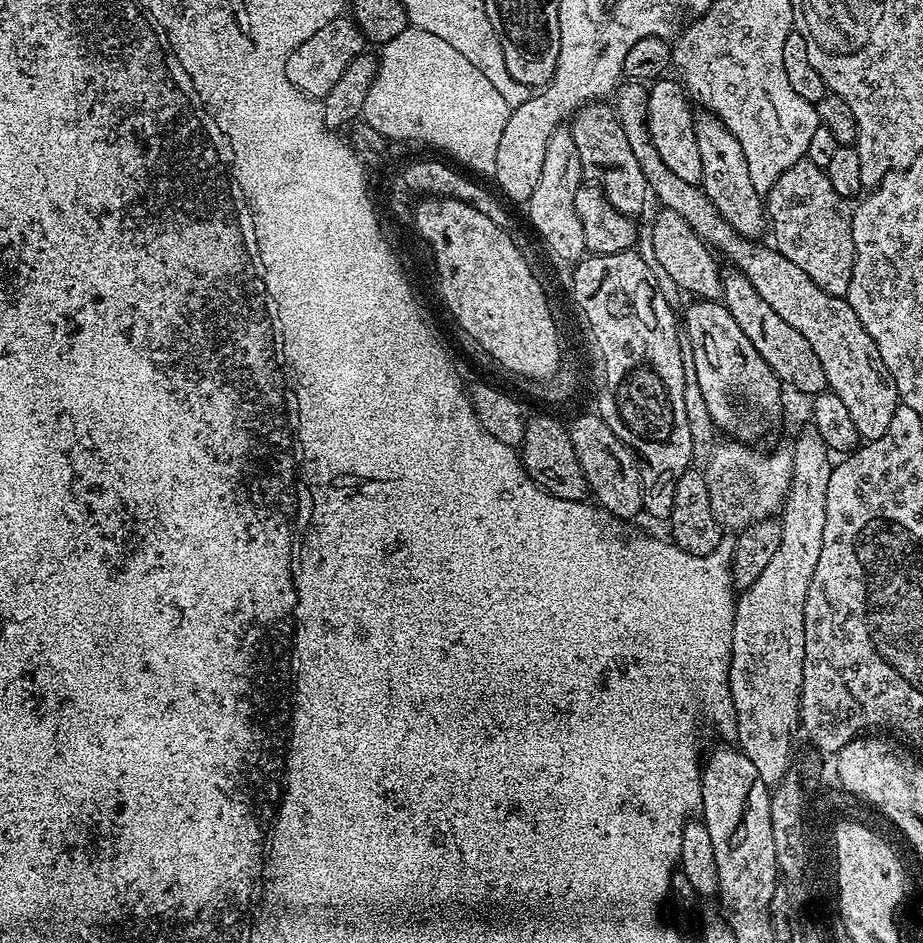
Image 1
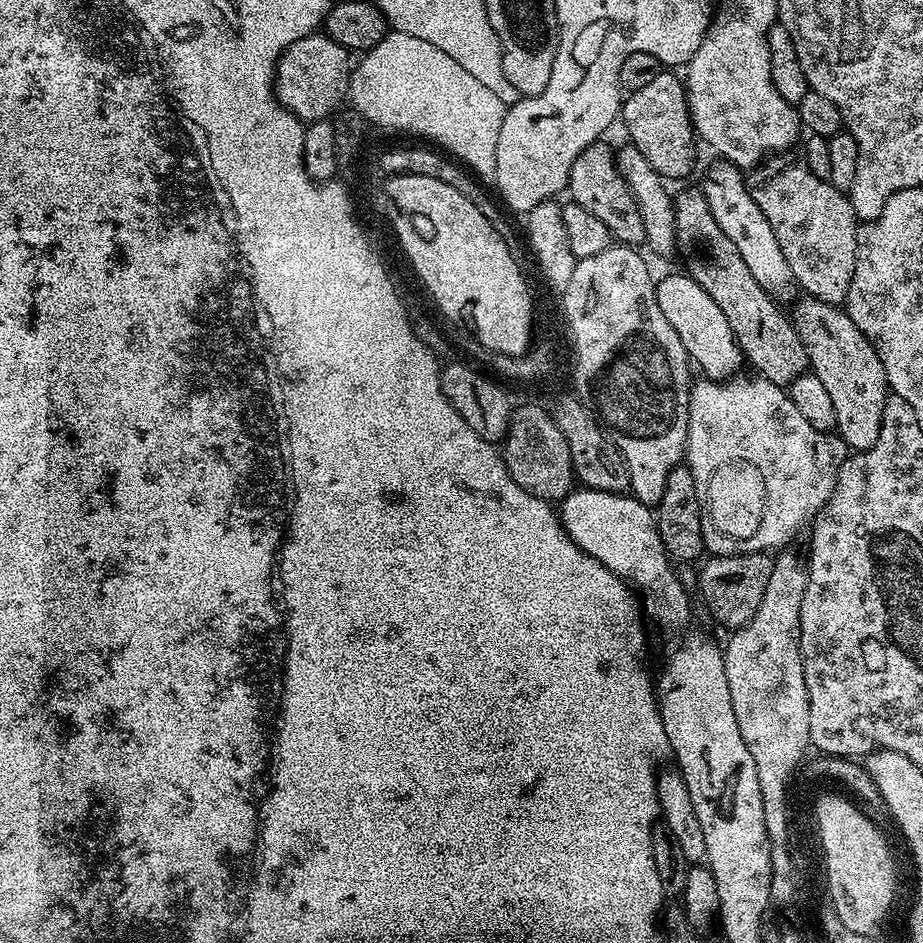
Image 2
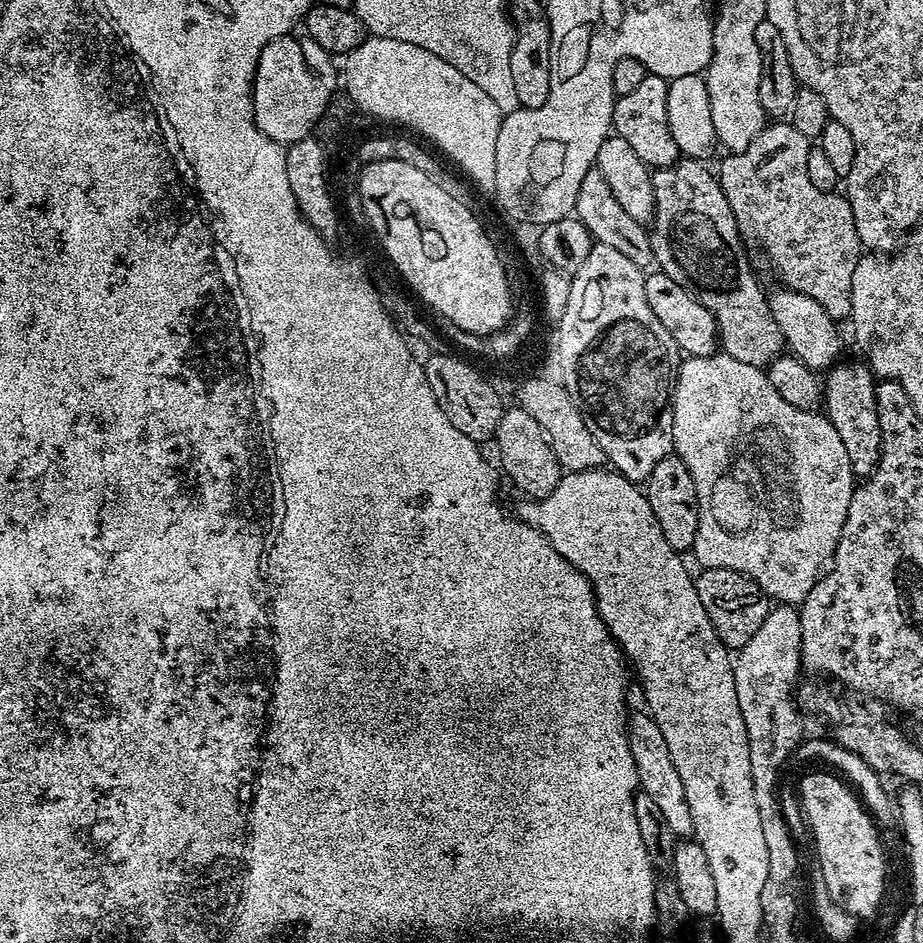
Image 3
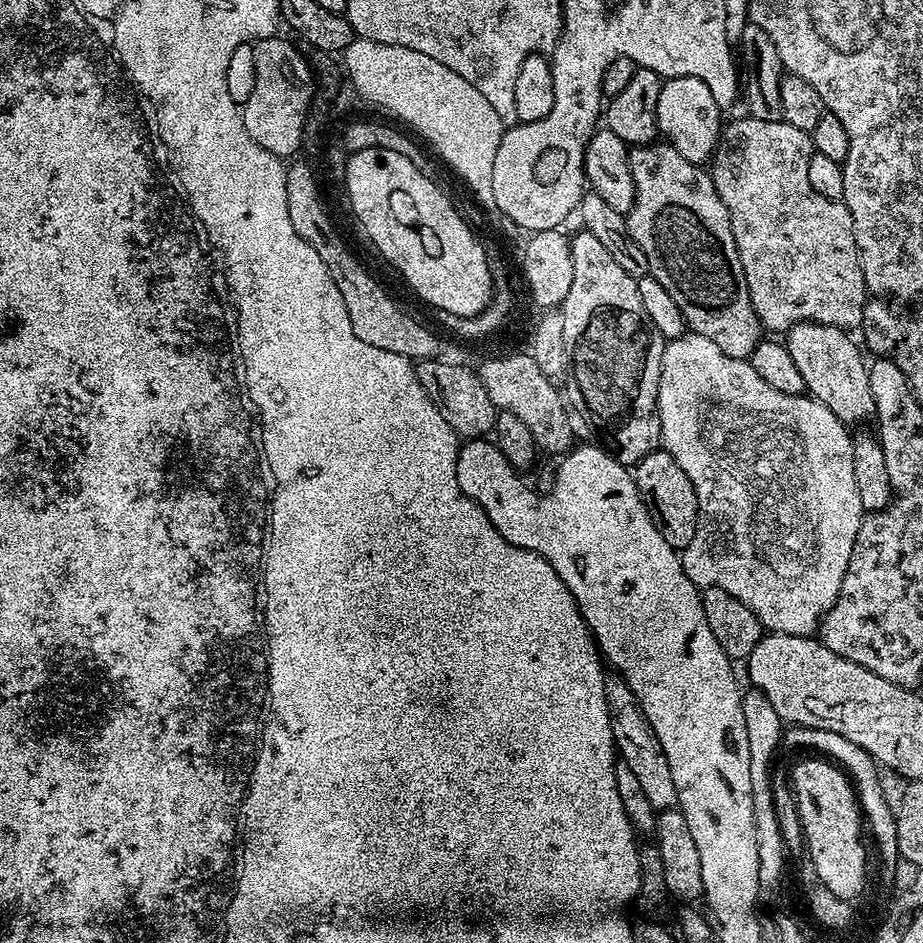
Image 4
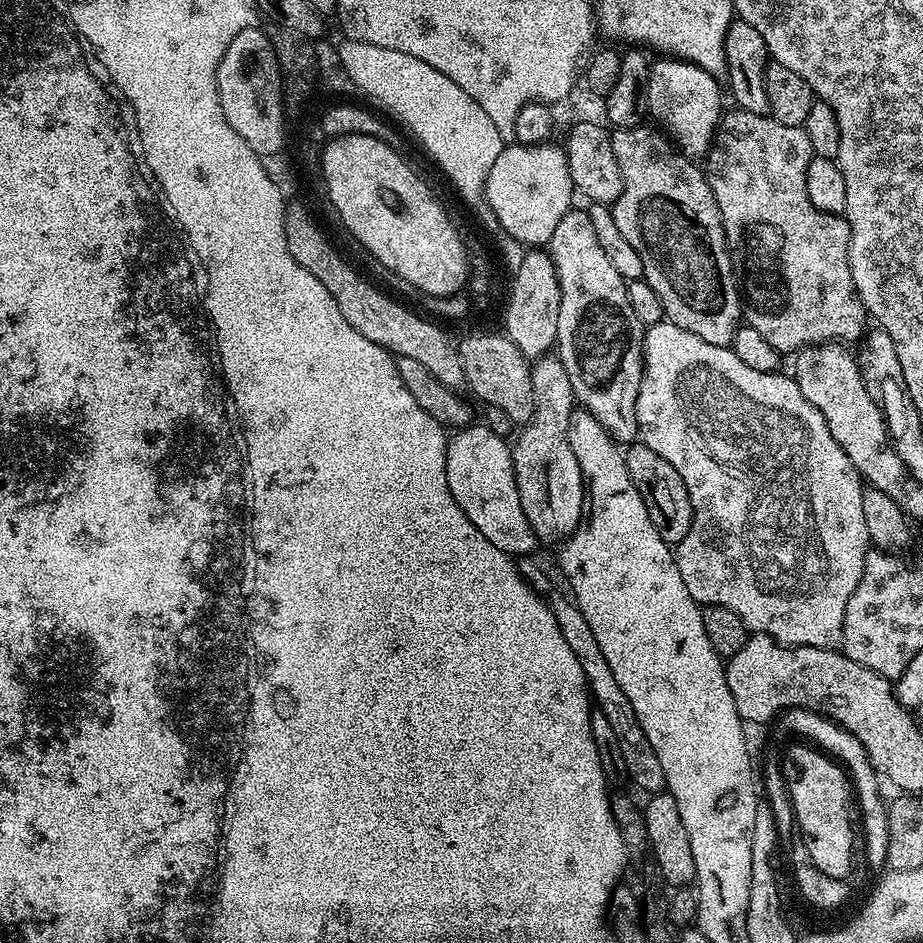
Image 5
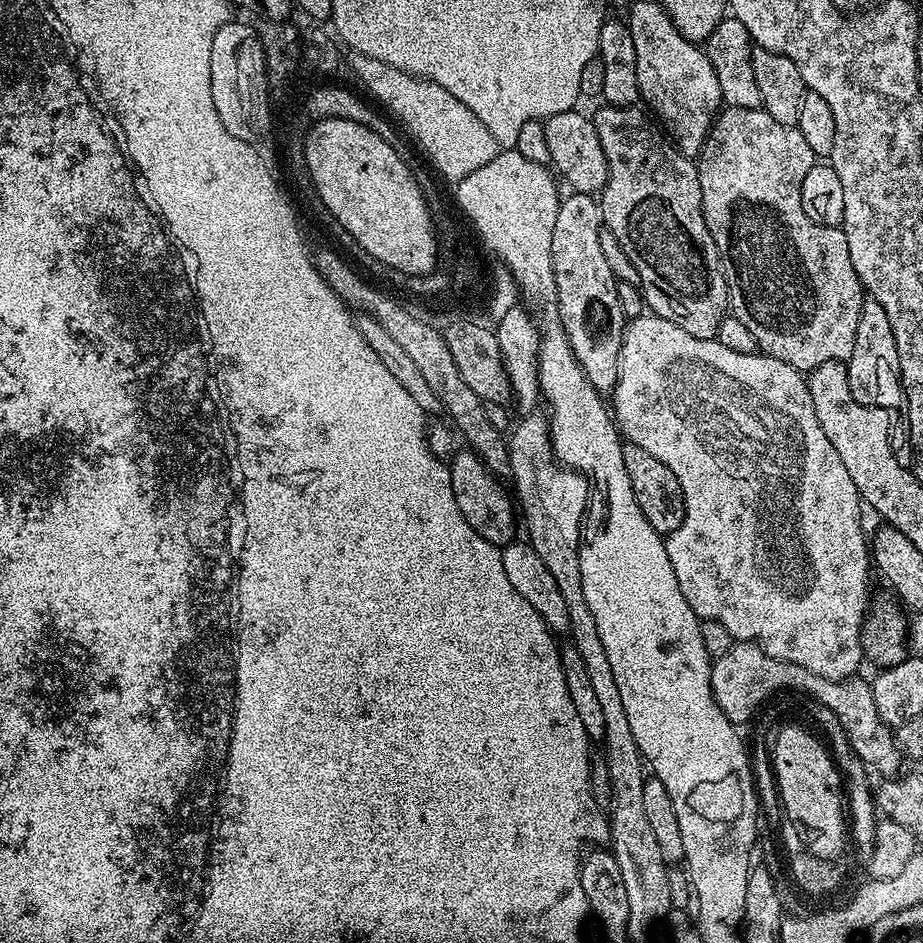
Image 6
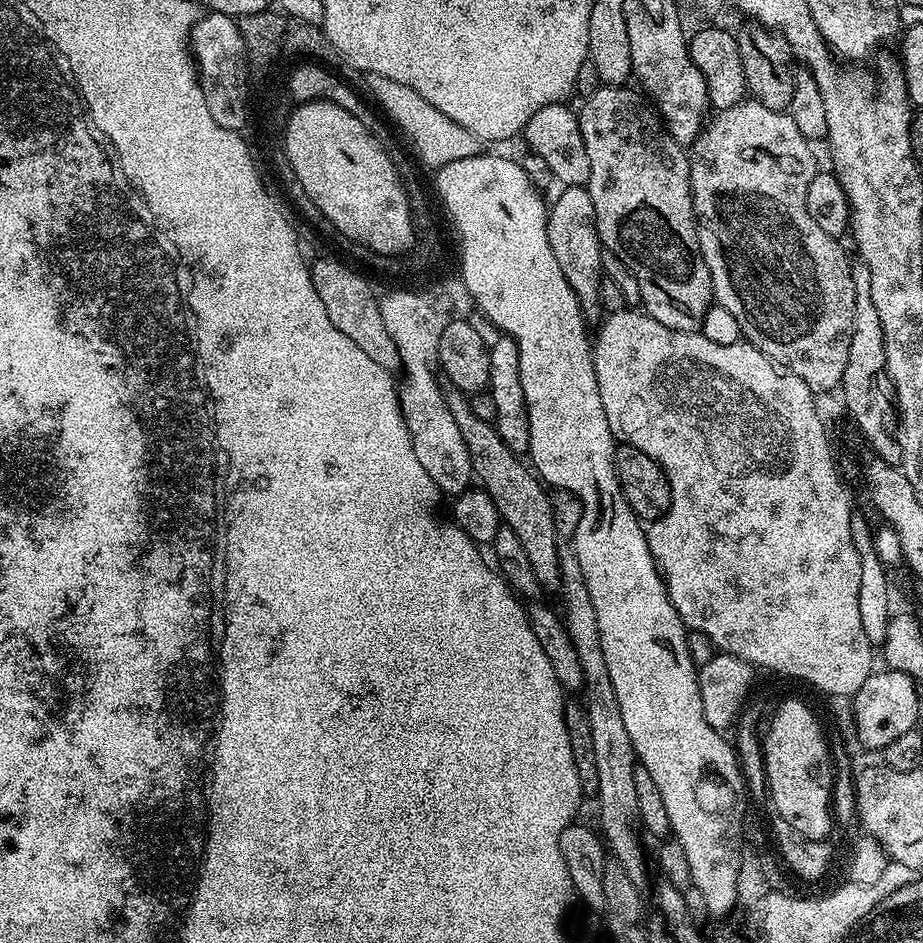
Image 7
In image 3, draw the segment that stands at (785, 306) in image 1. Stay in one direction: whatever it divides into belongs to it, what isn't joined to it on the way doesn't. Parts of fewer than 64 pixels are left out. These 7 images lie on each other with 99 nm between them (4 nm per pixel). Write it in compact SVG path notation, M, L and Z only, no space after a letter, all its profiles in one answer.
M859 359L858 361L846 360L837 362L827 369L822 380L824 385L822 408L846 446L846 454L852 463L853 473L857 477L867 478L872 475L872 471L880 461L882 446L882 430L878 426L878 402L876 401L878 380L867 363Z

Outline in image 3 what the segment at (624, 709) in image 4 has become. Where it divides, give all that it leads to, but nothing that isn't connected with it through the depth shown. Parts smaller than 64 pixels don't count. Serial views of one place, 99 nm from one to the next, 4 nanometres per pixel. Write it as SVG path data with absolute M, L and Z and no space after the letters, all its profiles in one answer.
M633 711L629 715L628 745L634 758L634 766L638 770L638 782L642 791L662 810L663 817L677 838L691 837L696 827L694 818L690 818L690 806L686 802L686 789L682 786L682 777L678 774L678 766L674 766L674 758L670 758L670 750L666 747L666 738L662 738L662 730L658 730L647 711Z

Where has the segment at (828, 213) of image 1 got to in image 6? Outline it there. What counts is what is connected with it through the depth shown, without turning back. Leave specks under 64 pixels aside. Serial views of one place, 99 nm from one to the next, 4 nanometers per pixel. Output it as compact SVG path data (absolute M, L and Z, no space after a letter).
M725 107L712 121L705 144L695 161L698 170L698 186L702 190L700 209L706 218L706 226L714 238L714 246L718 250L720 264L728 280L728 307L731 315L736 316L738 322L743 322L746 330L750 330L750 334L754 334L756 347L763 355L778 358L805 374L822 366L822 362L835 360L846 362L850 358L854 350L854 334L858 331L858 314L862 314L862 302L866 298L864 285L861 284L854 270L854 262L850 262L850 246L846 246L843 227L831 228L822 226L818 222L810 222L810 218L806 218L806 210L802 210L800 193L802 178L806 178L810 166L817 163L817 160L814 150L810 150L806 138L802 138L797 128L787 128L782 126L782 122L774 122L774 118L770 118L770 114L766 114L760 108Z

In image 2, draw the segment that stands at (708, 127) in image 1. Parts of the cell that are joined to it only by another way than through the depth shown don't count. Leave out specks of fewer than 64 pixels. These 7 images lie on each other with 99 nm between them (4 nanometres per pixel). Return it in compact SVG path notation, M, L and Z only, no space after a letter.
M716 163L720 164L709 170L702 185L714 220L718 222L718 226L722 226L726 238L734 242L738 254L742 254L742 262L746 262L750 274L754 274L754 282L758 282L758 286L762 286L762 290L766 290L766 294L770 294L781 305L791 305L797 299L798 285L790 270L790 262L786 262L786 254L782 254L782 246L778 246L778 238L774 238L774 226L770 226L766 214L762 214L758 202L750 198L745 173L734 164Z

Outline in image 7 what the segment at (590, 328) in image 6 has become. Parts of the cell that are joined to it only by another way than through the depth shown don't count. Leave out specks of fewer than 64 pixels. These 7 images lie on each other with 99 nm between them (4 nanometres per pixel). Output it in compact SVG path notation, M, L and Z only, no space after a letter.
M564 186L559 189L556 201L551 201L548 208L548 237L550 250L554 250L554 258L558 258L558 266L562 266L562 274L566 274L566 282L570 282L570 290L578 298L580 308L589 321L599 321L602 316L600 306L600 282L602 269L600 254L602 245L600 235L596 232L594 218L594 202L590 202L590 194L584 186Z

